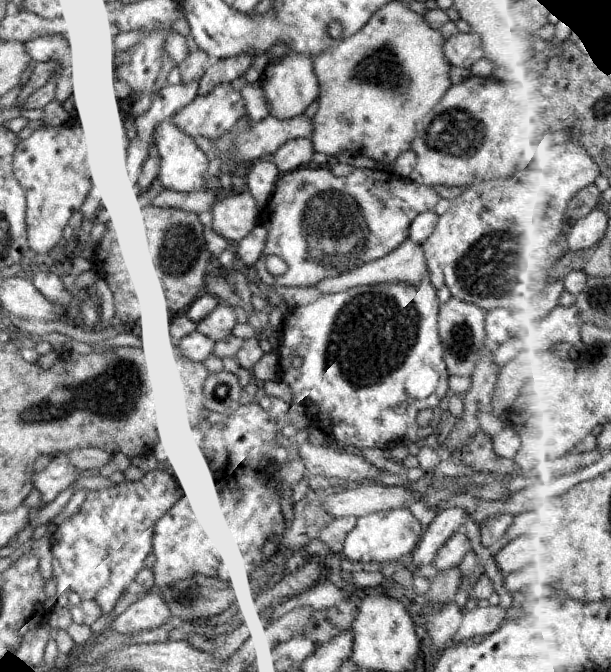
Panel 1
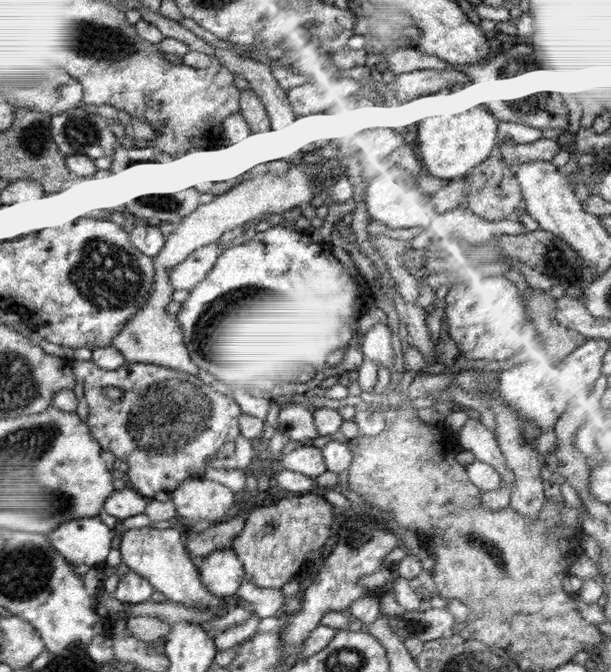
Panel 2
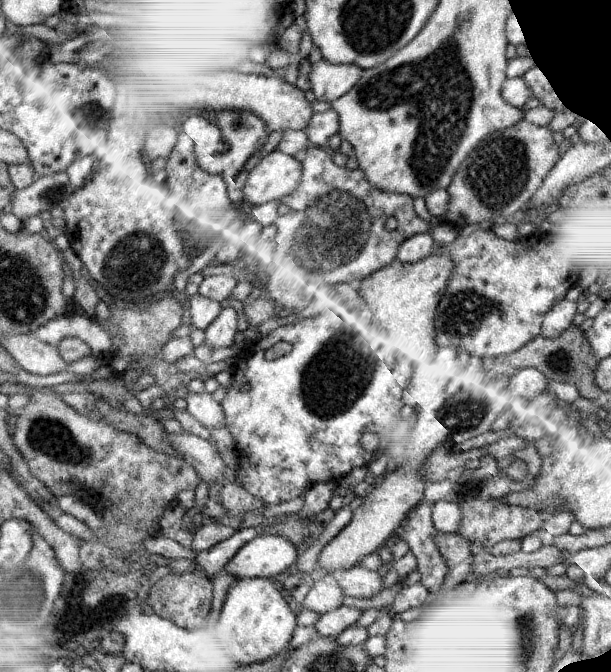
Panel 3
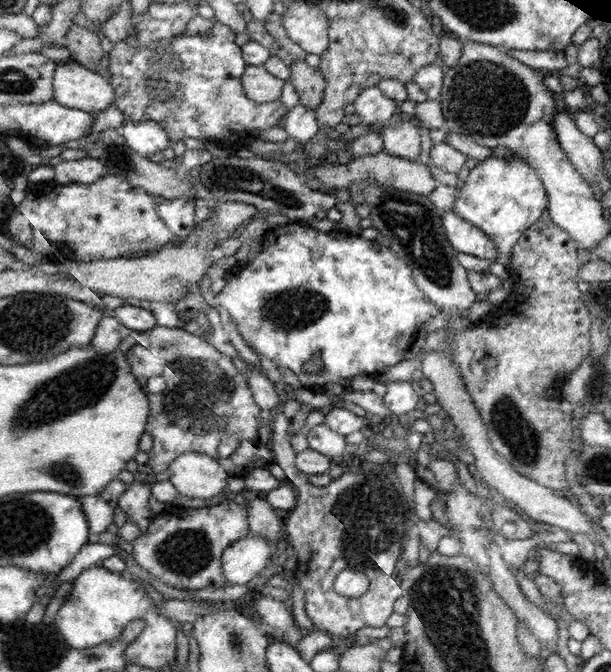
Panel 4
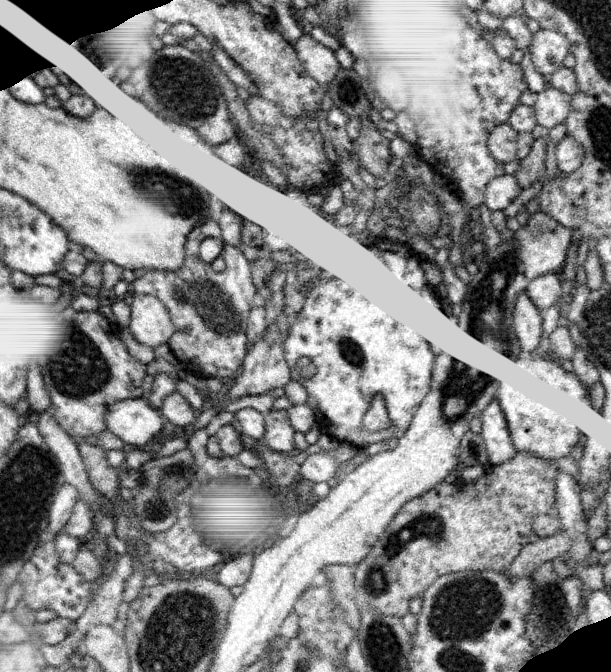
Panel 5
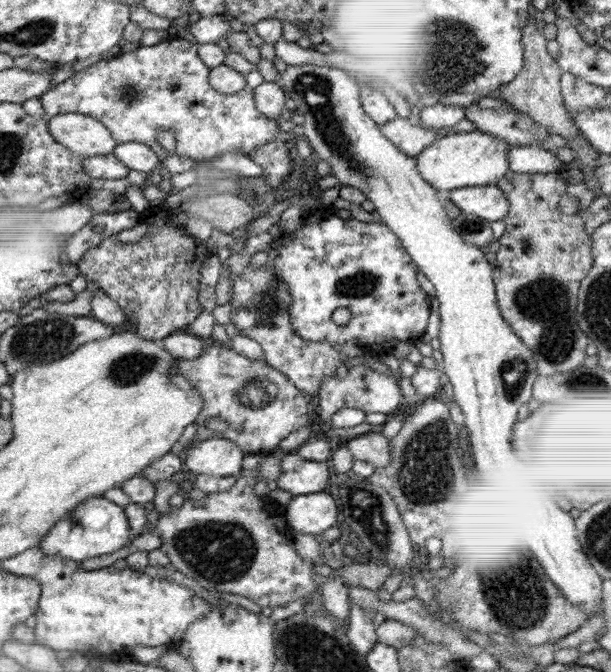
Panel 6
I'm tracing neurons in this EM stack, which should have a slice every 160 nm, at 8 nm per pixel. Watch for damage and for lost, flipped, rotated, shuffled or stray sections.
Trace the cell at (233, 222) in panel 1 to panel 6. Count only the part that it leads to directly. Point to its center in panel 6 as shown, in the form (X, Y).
(222, 458)

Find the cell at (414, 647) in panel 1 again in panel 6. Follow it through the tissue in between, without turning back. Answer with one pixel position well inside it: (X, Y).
(474, 159)

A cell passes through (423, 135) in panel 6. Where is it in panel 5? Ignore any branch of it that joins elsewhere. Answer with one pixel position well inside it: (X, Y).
(527, 322)

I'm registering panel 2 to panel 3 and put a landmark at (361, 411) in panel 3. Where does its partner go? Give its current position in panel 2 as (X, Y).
(254, 278)

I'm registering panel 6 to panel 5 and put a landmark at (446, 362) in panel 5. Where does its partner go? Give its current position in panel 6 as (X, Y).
(386, 211)

